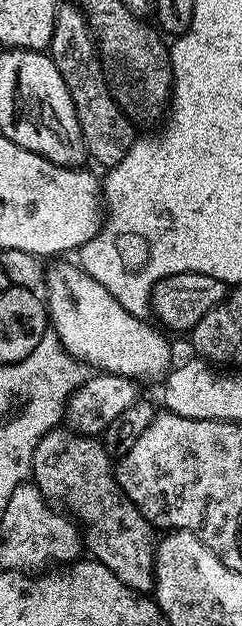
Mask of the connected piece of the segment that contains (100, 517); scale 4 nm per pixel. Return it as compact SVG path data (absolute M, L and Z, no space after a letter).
M63 429L48 431L41 437L41 441L37 441L37 449L33 449L30 478L48 503L66 508L70 518L81 528L81 538L86 550L91 550L90 558L94 562L105 565L105 569L115 574L117 581L129 585L129 589L140 593L154 592L156 532L145 521L145 517L141 517L137 505L133 505L133 501L125 497L121 485L115 479L112 456L107 454L98 438L68 433Z

